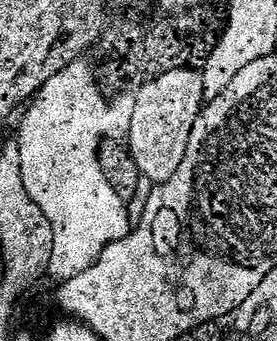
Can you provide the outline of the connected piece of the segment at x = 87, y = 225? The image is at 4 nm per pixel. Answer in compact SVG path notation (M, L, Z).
M17 143L19 175L23 178L22 190L49 217L53 229L53 253L47 266L50 278L66 281L85 273L101 257L101 253L119 239L133 231L133 219L127 216L128 204L117 197L116 190L105 177L87 179L87 147L49 147L49 143Z

